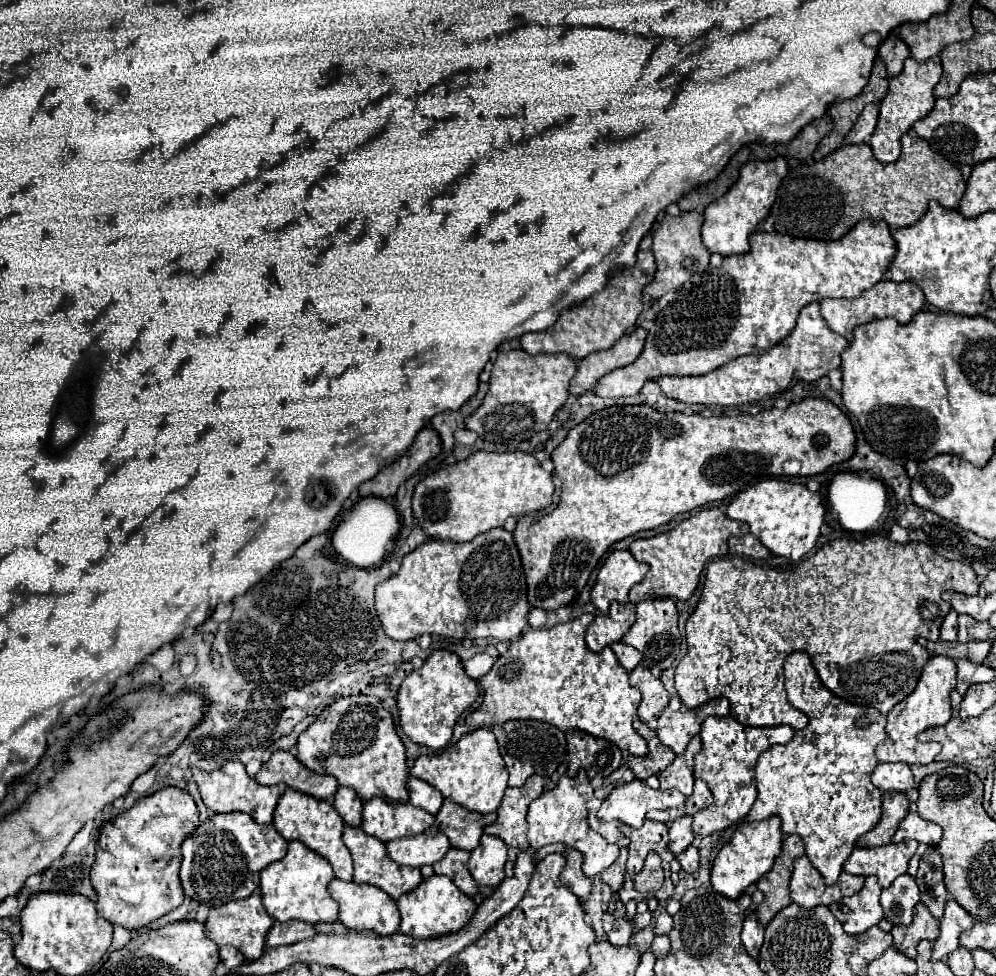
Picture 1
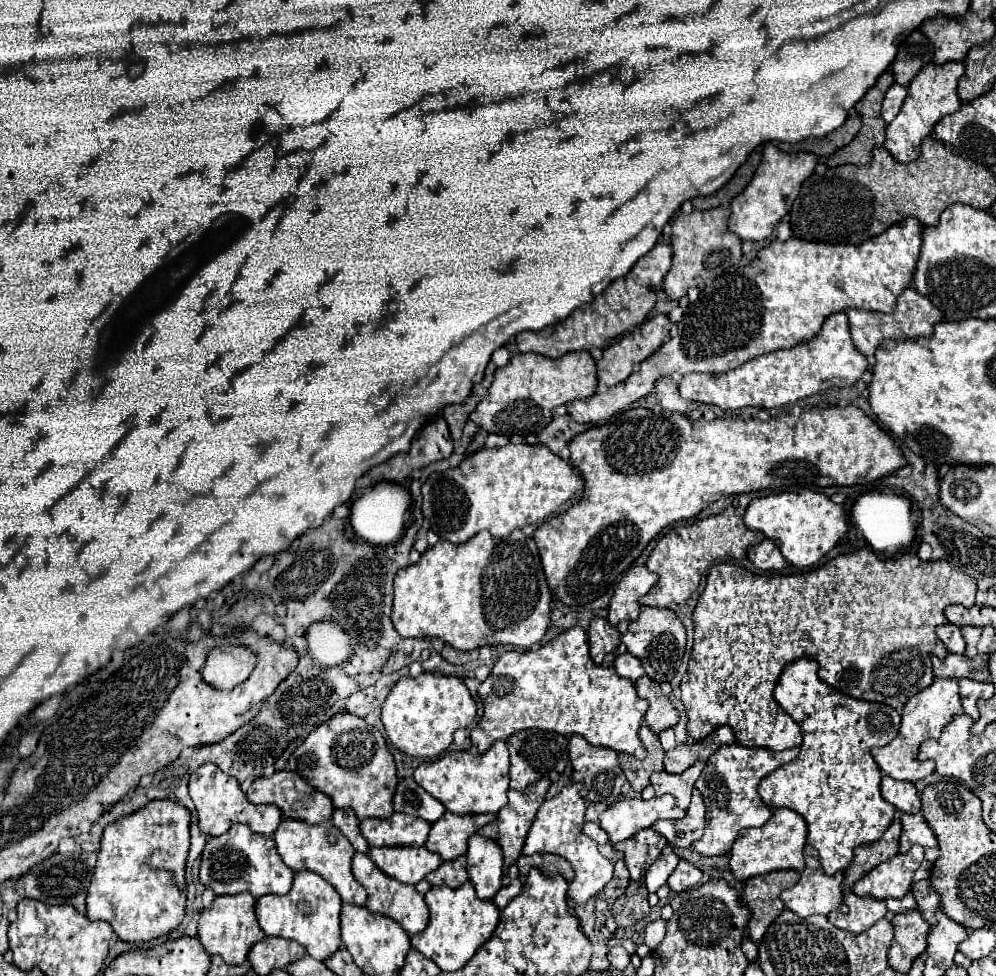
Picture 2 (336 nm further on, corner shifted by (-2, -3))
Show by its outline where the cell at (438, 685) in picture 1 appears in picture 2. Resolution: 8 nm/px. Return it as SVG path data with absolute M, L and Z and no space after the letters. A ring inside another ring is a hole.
M421 673L419 677L401 677L381 707L381 721L389 741L411 757L437 757L453 743L453 733L467 727L477 713L469 689L459 677Z

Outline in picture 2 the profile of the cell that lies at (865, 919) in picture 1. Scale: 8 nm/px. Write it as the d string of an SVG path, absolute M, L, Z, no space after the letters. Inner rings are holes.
M851 891L843 893L843 903L849 907L849 911L847 913L831 911L827 915L827 919L835 927L851 931L851 933L863 933L863 931L867 931L871 925L875 925L887 913L885 901L863 899L863 897L857 897L855 893L851 893Z

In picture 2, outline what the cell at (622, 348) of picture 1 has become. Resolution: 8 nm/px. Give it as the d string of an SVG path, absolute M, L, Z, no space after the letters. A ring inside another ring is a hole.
M655 315L651 319L647 319L641 327L637 327L633 333L627 333L625 337L621 337L619 341L615 341L613 345L609 345L603 351L601 361L597 363L597 375L599 375L599 385L603 389L613 387L621 381L625 381L637 367L641 361L645 361L647 357L651 357L667 339L669 339L669 329L671 329L671 321L667 315Z

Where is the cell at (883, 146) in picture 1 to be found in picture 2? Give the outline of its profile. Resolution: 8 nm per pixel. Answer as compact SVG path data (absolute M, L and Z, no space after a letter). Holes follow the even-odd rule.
M951 61L945 65L927 65L911 81L907 99L905 99L899 115L887 125L885 147L899 163L915 161L921 153L921 149L919 149L921 139L933 131L933 125L939 119L943 119L949 113L955 113L961 107L961 99L957 95L957 81L963 75L963 71L965 71L965 65L957 63L957 61Z

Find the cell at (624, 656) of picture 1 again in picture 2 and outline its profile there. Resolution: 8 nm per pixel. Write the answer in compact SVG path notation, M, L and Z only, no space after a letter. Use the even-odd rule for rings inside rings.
M629 653L615 657L615 669L621 677L625 677L629 681L637 681L639 677L643 677L643 667L641 667L639 659L631 657Z

